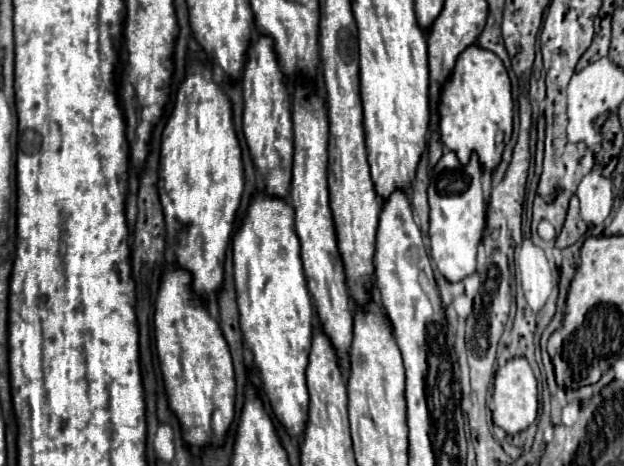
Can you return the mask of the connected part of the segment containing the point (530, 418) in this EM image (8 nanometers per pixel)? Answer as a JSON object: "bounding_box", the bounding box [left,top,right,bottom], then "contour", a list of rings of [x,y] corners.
{"bounding_box":[492,357,538,435],"contour":[[[524,357],[510,359],[504,367],[496,371],[496,381],[494,381],[494,393],[492,393],[492,419],[494,425],[502,427],[506,433],[514,435],[524,431],[536,421],[538,415],[538,381],[532,373],[532,367]]]}

